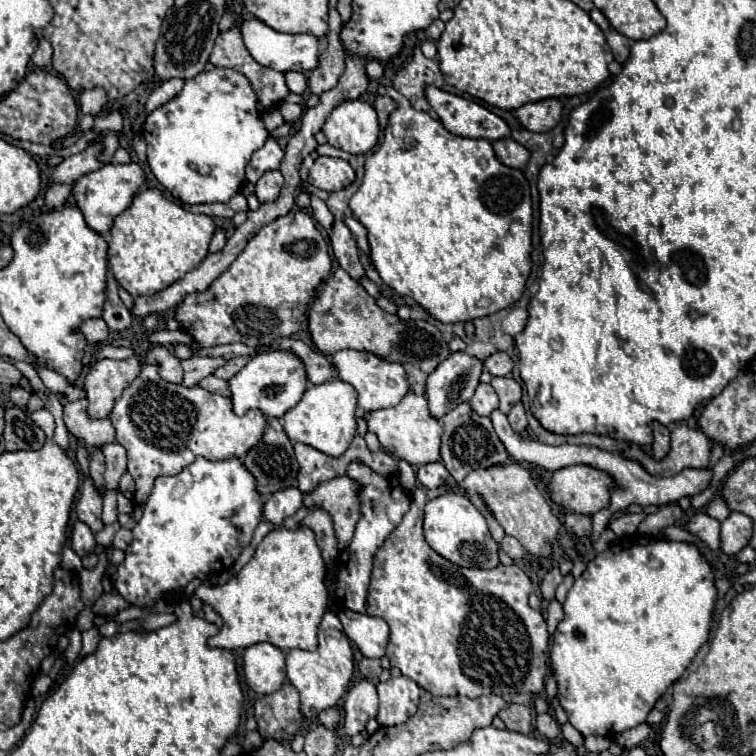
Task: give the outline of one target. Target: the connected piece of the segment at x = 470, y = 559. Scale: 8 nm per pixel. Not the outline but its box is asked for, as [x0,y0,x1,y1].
[424,491,500,569]

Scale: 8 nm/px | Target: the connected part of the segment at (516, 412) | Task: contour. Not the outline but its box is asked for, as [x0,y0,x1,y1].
[508,403,528,431]

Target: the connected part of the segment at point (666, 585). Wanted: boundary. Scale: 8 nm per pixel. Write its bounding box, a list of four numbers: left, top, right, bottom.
[550,537,716,737]

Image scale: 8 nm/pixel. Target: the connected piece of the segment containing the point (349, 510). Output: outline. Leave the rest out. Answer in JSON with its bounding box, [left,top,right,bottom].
[304,477,358,549]

